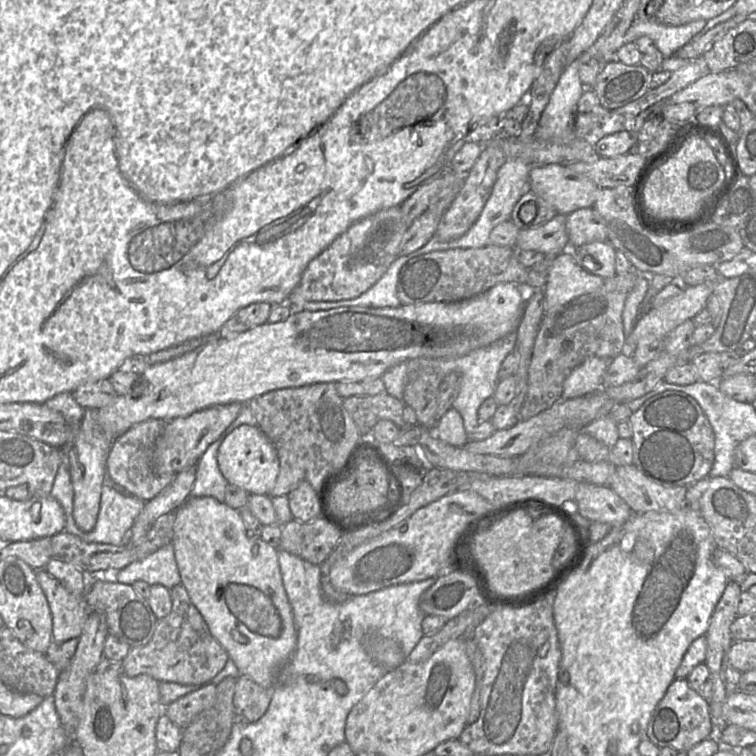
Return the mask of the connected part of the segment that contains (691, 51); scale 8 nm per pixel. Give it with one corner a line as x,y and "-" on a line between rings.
736,14
731,19
716,25
699,38
692,39
688,44
679,48
673,56
678,56
687,60
701,58
702,55
709,50
718,39
746,18
746,16

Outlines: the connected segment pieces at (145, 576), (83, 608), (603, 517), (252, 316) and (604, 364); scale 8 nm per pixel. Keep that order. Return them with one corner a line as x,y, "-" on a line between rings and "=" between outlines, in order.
172,543
167,544
146,558
133,562
112,575
115,581
131,585
142,580
151,585
162,585
167,589
181,584
=
45,569
37,570
36,578
51,611
53,642
62,644
69,639
79,638
89,613
83,595
71,593
=
580,483
575,496
577,511
590,521
619,526
633,514
625,501
607,485
=
267,302
250,304
231,316
221,327
219,337
232,338
267,322
272,305
=
591,357
576,367
563,382
561,399
582,397
606,387
604,376
610,360

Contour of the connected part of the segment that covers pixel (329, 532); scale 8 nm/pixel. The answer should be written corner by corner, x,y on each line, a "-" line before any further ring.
293,518
281,526
279,549
320,566
341,536
338,529
323,519
301,522

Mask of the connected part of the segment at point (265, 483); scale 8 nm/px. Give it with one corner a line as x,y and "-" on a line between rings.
241,425
227,435
218,449
217,462
222,475
230,485
251,495
269,495
279,473
277,450
257,425

